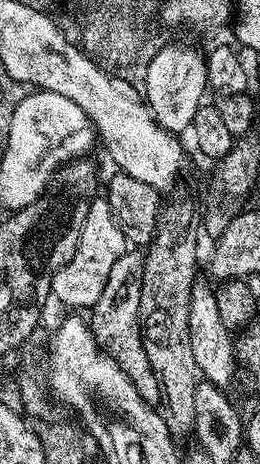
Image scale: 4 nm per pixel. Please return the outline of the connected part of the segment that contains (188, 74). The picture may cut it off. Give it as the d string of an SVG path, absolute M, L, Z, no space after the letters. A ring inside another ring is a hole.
M168 42L159 48L150 65L144 70L143 93L151 115L159 127L174 135L188 132L197 109L204 102L203 95L208 90L208 69L204 52L183 47L179 43Z

